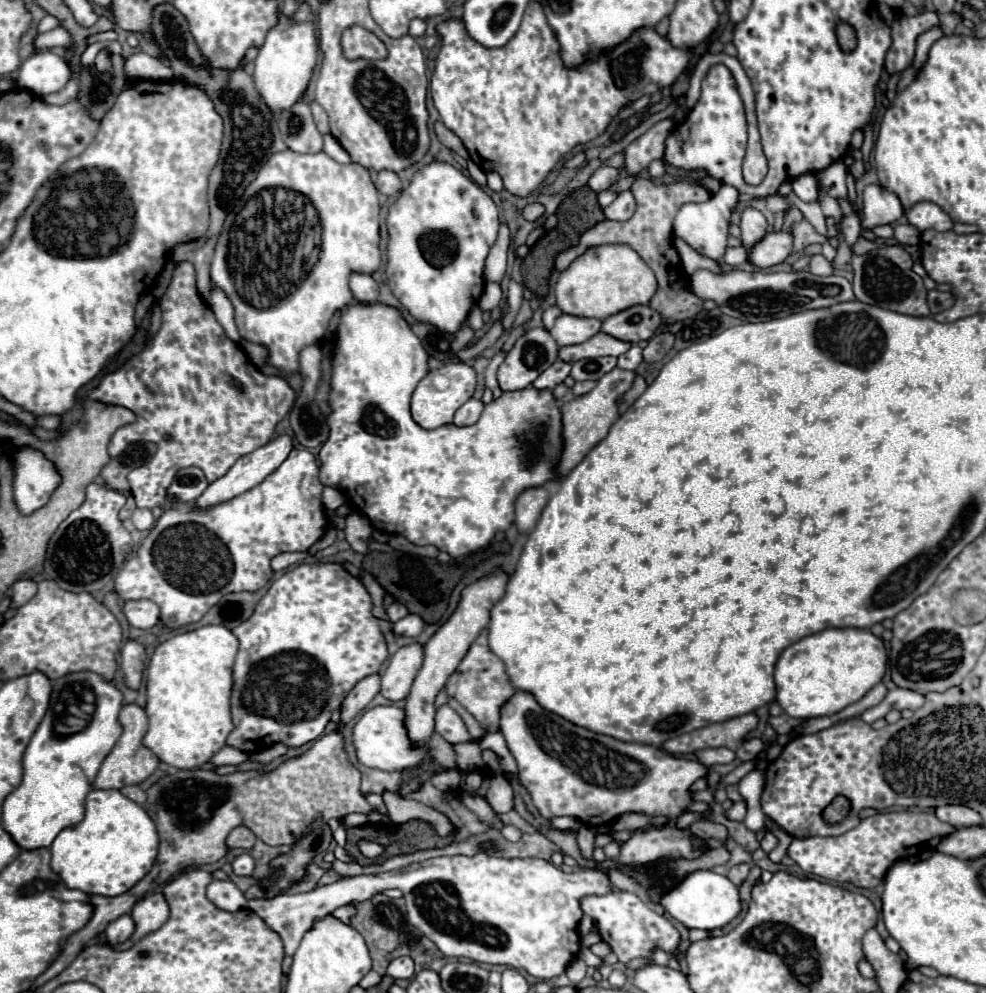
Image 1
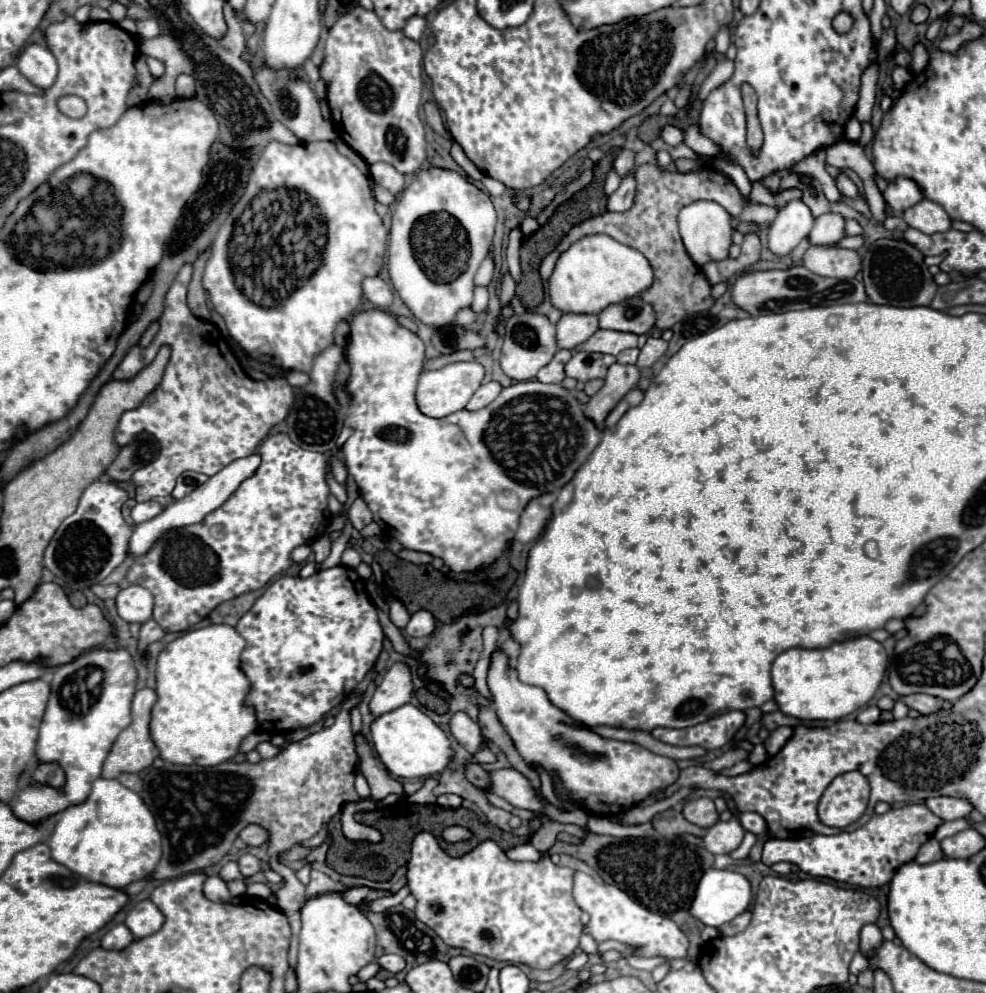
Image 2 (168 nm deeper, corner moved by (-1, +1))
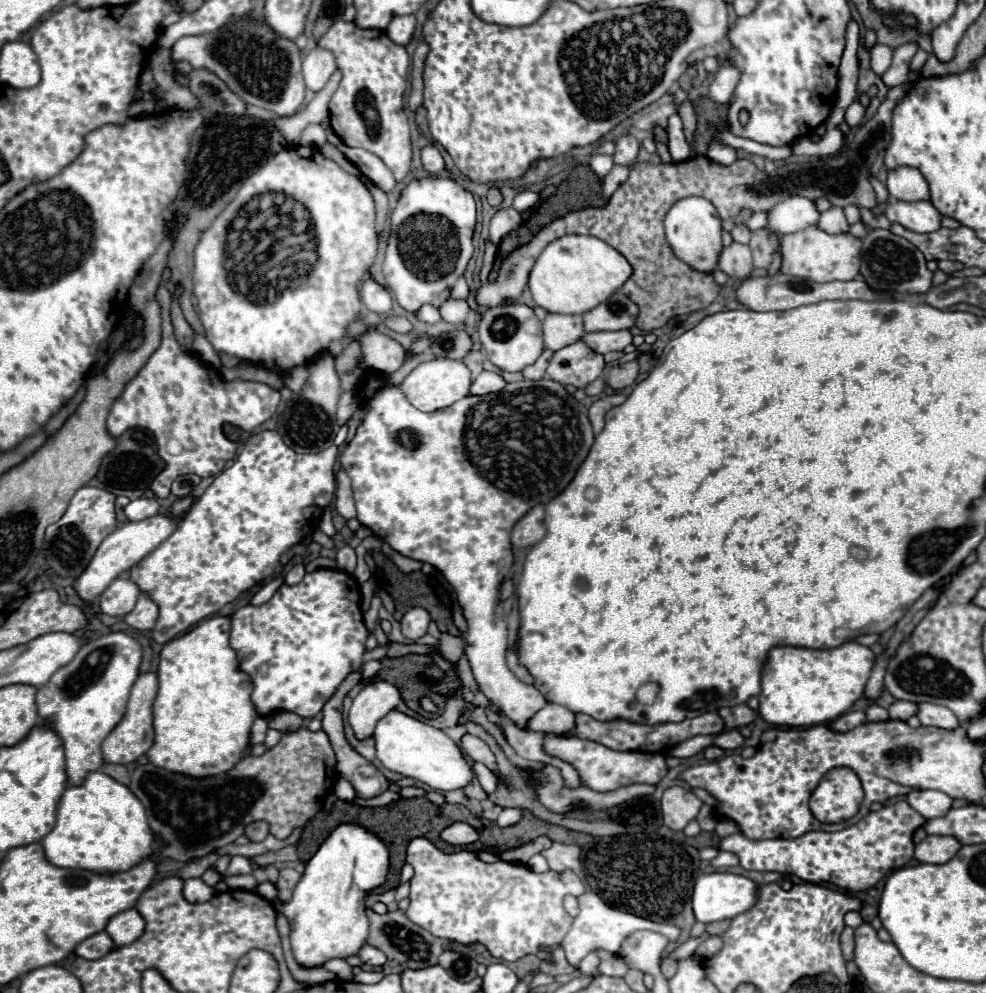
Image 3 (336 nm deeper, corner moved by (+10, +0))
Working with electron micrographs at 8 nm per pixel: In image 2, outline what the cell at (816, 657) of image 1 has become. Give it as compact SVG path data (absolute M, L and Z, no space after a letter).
M869 635L835 641L821 649L793 647L773 661L775 701L781 713L803 721L837 721L867 705L879 689L887 669L883 645Z

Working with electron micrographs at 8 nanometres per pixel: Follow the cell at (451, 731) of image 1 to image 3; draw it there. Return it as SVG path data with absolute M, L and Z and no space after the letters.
M466 734L462 738L462 748L464 752L474 760L474 762L482 762L486 768L490 768L494 772L494 776L500 778L500 772L498 772L498 766L496 766L496 758L492 754L492 750L486 746L484 740L472 736L472 734Z

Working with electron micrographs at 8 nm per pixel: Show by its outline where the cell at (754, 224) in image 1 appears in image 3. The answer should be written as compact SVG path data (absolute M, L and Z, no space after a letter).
M732 242L730 246L726 246L720 254L720 262L718 268L722 272L726 272L732 278L748 278L752 272L752 252L746 244L738 244Z

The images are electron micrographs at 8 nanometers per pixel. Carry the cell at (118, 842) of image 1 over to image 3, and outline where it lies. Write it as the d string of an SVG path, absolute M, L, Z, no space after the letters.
M90 772L82 786L66 788L58 820L42 840L46 858L60 868L82 868L92 872L120 872L140 864L152 854L152 830L144 806L128 786L104 772Z

